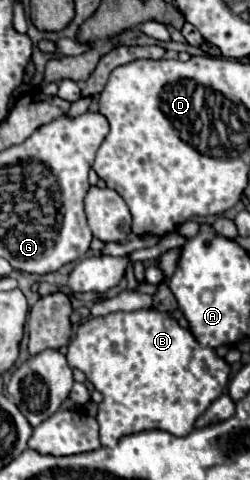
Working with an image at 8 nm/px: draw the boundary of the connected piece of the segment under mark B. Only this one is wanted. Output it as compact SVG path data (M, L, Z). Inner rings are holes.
M154 308L136 310L136 312L112 312L112 314L108 314L108 316L90 318L90 320L86 320L86 322L82 322L82 324L78 326L78 330L76 330L74 340L68 344L66 360L68 360L68 364L70 364L72 368L82 370L82 372L86 374L86 378L94 384L94 388L104 394L104 400L98 404L98 416L96 416L96 418L98 418L98 424L100 424L100 442L102 442L102 446L108 446L108 448L112 448L124 434L132 434L132 432L140 432L140 430L154 430L154 428L160 428L160 430L166 430L166 432L170 432L170 434L174 434L174 436L186 436L186 434L190 434L192 428L194 428L194 422L198 420L198 416L202 416L204 410L212 404L212 400L216 400L216 398L222 394L222 390L224 390L224 386L226 386L226 382L228 382L228 374L230 374L230 364L228 364L224 358L220 358L220 356L216 354L216 348L208 348L208 346L200 344L200 342L192 336L190 330L184 330L184 328L172 318L170 312L160 312L160 310L154 310Z

